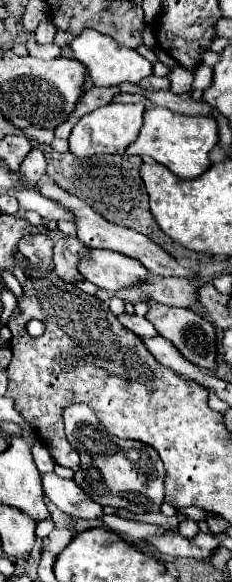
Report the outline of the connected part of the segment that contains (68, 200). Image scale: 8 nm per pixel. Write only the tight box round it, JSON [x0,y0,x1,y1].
[37,177,197,279]

